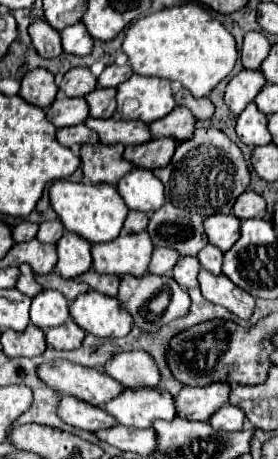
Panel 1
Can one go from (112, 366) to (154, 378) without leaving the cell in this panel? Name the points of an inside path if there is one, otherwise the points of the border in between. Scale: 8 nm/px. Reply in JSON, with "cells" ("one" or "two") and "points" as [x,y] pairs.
{"cells":"one","points":[[133,373]]}

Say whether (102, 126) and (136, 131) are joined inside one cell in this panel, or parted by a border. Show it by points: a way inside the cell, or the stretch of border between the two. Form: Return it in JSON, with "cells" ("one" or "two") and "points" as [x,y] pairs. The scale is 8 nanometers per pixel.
{"cells":"one","points":[[110,131],[129,139]]}

